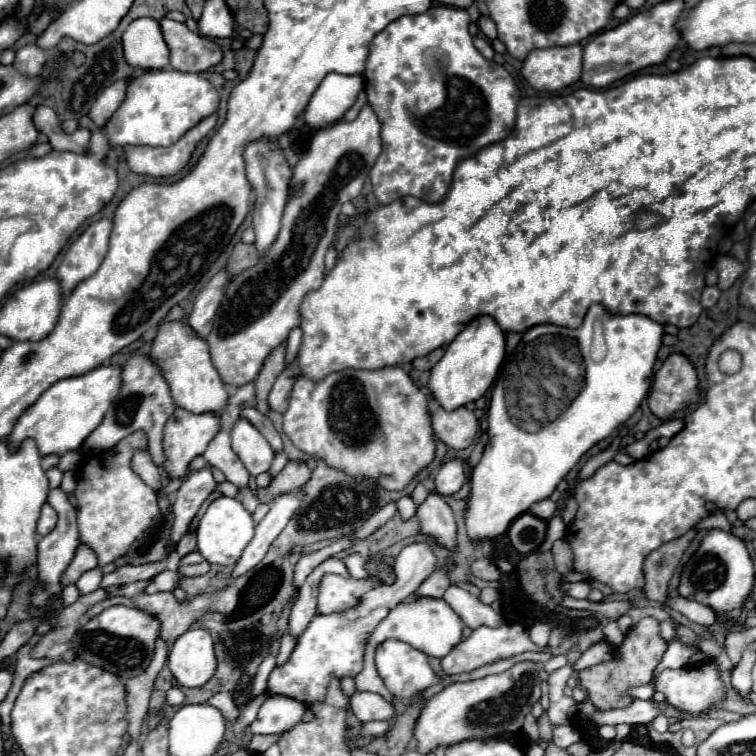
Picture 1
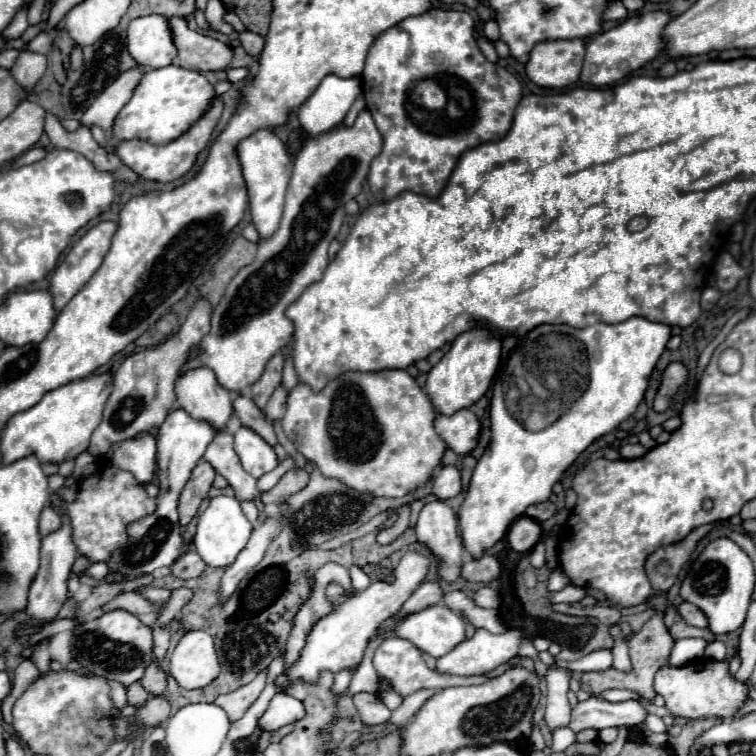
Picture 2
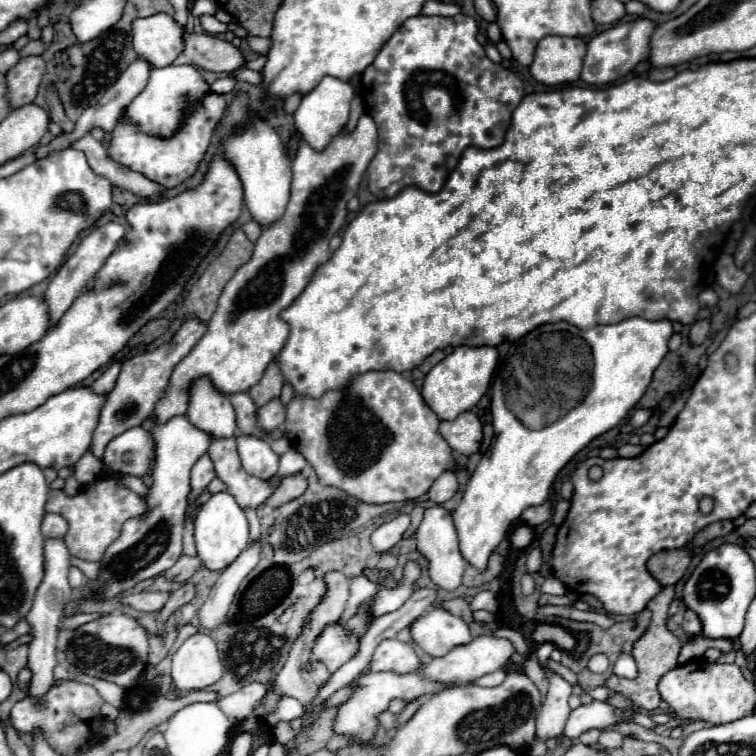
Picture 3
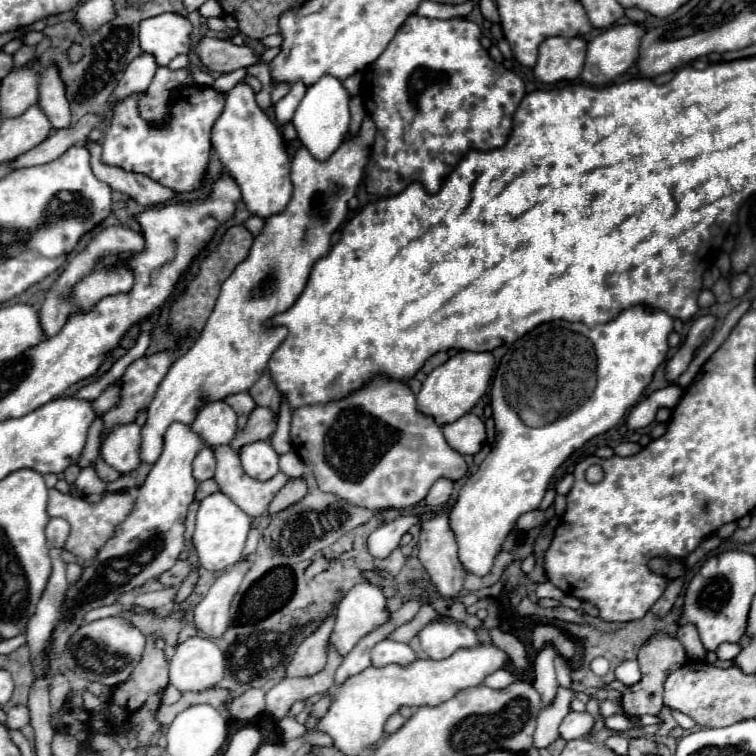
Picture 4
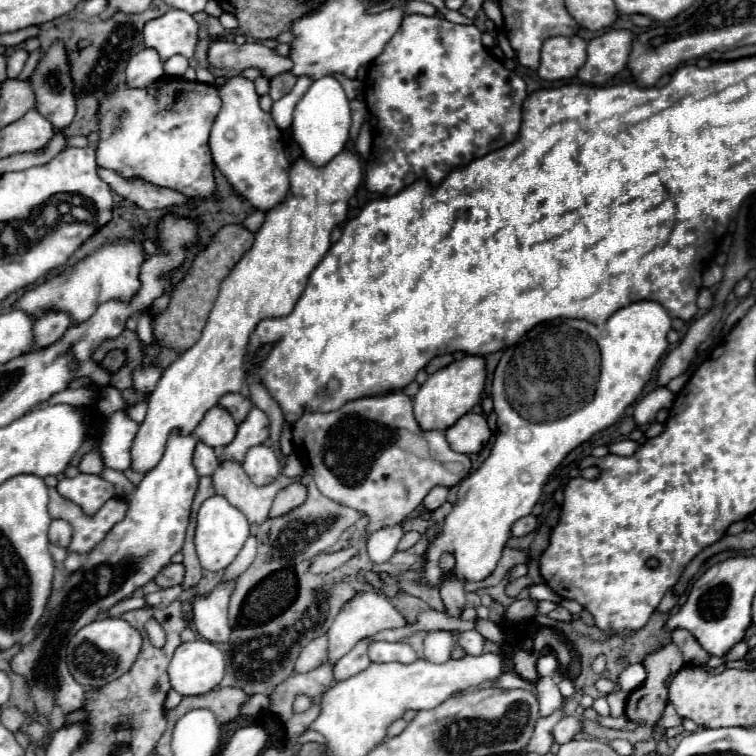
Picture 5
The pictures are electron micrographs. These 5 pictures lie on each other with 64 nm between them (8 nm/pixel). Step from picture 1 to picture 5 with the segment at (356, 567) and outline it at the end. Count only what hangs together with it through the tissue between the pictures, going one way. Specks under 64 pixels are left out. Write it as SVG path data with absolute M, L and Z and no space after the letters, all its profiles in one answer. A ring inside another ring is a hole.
M364 592L354 596L336 616L330 632L328 632L328 656L324 664L336 664L338 658L342 658L356 642L362 638L368 638L380 630L390 630L390 628L402 628L406 626L406 618L390 604L388 598L378 596L376 592Z

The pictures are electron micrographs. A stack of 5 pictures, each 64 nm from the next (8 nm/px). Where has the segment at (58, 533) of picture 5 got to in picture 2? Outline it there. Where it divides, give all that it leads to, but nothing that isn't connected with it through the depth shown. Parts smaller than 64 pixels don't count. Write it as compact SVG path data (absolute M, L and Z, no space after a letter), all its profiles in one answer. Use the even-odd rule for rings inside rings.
M46 506L40 516L40 534L48 536L58 530L58 526L62 526L62 516L52 506Z

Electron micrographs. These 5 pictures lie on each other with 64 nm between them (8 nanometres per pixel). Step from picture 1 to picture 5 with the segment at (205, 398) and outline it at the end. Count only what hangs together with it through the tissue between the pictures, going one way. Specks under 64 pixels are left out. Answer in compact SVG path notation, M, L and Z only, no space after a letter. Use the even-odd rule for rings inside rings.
M214 406L212 410L206 412L204 420L194 430L194 436L212 448L222 448L234 440L236 430L238 426L232 420L230 412L220 406Z

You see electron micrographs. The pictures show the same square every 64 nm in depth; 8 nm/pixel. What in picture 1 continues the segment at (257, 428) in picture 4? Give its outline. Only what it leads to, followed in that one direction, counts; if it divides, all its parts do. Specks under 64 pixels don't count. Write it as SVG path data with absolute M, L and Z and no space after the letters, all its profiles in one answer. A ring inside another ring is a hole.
M294 362L288 370L284 370L284 372L278 376L278 380L274 382L274 388L272 388L270 396L268 396L268 406L270 406L270 410L280 412L280 414L286 412L288 398L290 398L290 390L292 390L292 386L294 386L294 376L296 376L296 374L298 374L298 366L296 366L296 362Z

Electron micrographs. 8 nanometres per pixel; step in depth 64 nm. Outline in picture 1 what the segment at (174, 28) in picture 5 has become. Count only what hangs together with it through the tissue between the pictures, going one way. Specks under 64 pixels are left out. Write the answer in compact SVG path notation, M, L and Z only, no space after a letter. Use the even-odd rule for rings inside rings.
M154 18L134 20L124 36L124 56L130 66L144 70L160 70L170 62L170 48L162 38L160 22Z

